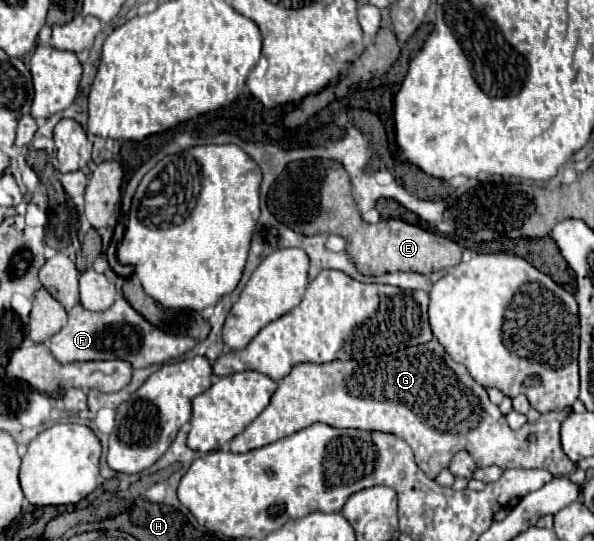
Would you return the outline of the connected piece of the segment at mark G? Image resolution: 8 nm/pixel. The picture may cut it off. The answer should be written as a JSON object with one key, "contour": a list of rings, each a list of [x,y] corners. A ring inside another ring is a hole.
{"contour":[[[432,339],[430,343],[422,343],[420,347],[406,347],[404,351],[392,355],[380,355],[366,363],[356,361],[330,361],[330,363],[298,363],[292,371],[278,383],[276,393],[270,399],[270,405],[240,433],[232,439],[230,449],[234,453],[246,453],[258,449],[262,445],[274,443],[282,437],[288,437],[312,423],[326,423],[332,427],[356,427],[366,431],[384,431],[402,437],[414,451],[418,467],[430,477],[436,479],[438,473],[448,467],[452,455],[460,449],[468,451],[478,467],[496,465],[500,469],[546,469],[554,477],[556,475],[570,475],[576,465],[564,455],[560,445],[560,427],[562,421],[572,415],[572,407],[564,407],[558,411],[544,413],[536,423],[526,423],[522,429],[514,431],[508,427],[506,417],[488,399],[488,393],[482,385],[478,385],[468,369],[446,353],[446,349]],[[536,433],[536,443],[528,443],[526,435]]]}

